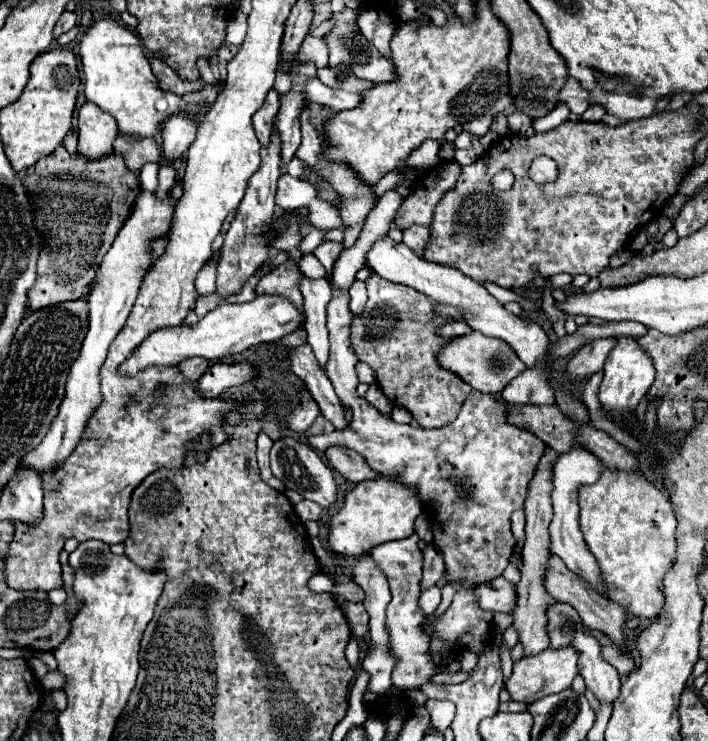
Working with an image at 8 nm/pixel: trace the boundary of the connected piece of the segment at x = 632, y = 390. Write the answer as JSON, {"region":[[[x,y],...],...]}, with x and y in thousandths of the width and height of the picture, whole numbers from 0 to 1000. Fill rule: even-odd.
{"region":[[[869,453],[869,459],[871,459],[871,467],[866,470],[866,475],[860,475],[860,480],[855,486],[855,497],[852,497],[855,510],[846,521],[846,543],[852,545],[852,551],[857,556],[888,559],[919,524],[919,518],[925,513],[925,497],[922,497],[919,480],[903,470],[897,456]]]}

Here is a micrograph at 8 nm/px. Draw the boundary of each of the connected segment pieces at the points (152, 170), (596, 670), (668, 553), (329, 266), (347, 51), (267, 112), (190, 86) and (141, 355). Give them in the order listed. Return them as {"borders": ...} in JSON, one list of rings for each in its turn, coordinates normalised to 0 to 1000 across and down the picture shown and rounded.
{"borders":[[[[208,220],[199,228],[196,244],[202,256],[218,259],[223,250],[225,223],[220,220]]],[[[812,850],[806,872],[818,880],[818,910],[826,915],[829,928],[846,942],[846,947],[869,947],[874,939],[874,910],[852,891],[849,869],[826,850]]],[[[855,632],[840,653],[818,656],[818,686],[821,686],[818,707],[826,731],[849,767],[852,783],[857,788],[857,807],[877,815],[886,831],[928,834],[936,818],[936,799],[934,799],[936,777],[951,758],[951,742],[953,742],[951,718],[956,702],[945,672],[934,661],[928,661],[908,640]]],[[[459,324],[459,327],[453,327],[448,335],[445,335],[445,348],[459,359],[459,367],[468,372],[468,367],[470,367],[470,359],[473,359],[473,354],[476,354],[476,345],[482,343],[482,337],[484,337],[484,329],[479,329],[479,327],[465,327],[465,324]]],[[[487,11],[482,19],[470,22],[470,40],[459,49],[465,59],[465,89],[476,89],[482,84],[493,84],[501,103],[510,103],[521,111],[555,111],[561,108],[558,89],[549,78],[538,76],[532,65],[510,43],[499,43],[493,38],[493,27],[499,27],[499,13]]],[[[380,121],[380,130],[374,132],[374,140],[357,157],[360,181],[363,181],[366,192],[369,192],[369,197],[377,197],[383,192],[386,159],[391,154],[391,146],[394,146],[394,127],[391,127],[391,121]]],[[[216,78],[213,81],[213,92],[216,92],[216,100],[222,103],[225,108],[225,116],[236,124],[244,124],[244,127],[264,127],[264,124],[281,124],[290,113],[281,113],[281,111],[256,111],[256,105],[250,103],[250,97],[244,97],[227,78]]],[[[363,399],[346,410],[312,410],[301,421],[295,421],[275,440],[250,440],[230,443],[216,448],[196,470],[171,491],[171,502],[194,505],[208,494],[244,494],[270,480],[287,480],[292,486],[309,486],[315,480],[340,478],[366,464],[397,459],[400,453],[417,448],[431,435],[431,426],[417,416],[417,410],[397,399]]]]}

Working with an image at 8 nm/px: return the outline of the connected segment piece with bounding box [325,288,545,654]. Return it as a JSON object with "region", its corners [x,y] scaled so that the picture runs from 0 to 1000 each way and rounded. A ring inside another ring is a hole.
{"region":[[[470,389],[468,408],[462,410],[468,470],[459,502],[480,541],[496,548],[499,570],[487,580],[462,586],[462,596],[501,607],[516,618],[521,632],[535,640],[572,637],[572,653],[589,656],[595,677],[600,680],[609,675],[617,680],[609,699],[617,715],[612,718],[614,737],[629,753],[631,787],[647,785],[648,796],[643,799],[634,823],[614,842],[600,842],[600,850],[609,858],[617,853],[643,872],[643,880],[665,877],[674,883],[694,869],[696,826],[677,821],[668,794],[705,780],[719,761],[727,740],[722,694],[725,688],[739,686],[747,650],[770,599],[758,594],[758,588],[713,572],[713,548],[674,526],[660,534],[648,564],[623,580],[583,578],[538,561],[504,532],[507,510],[501,494],[507,486],[493,462],[493,443],[499,435],[493,405],[493,394]],[[631,710],[637,710],[637,718],[629,718]]]}

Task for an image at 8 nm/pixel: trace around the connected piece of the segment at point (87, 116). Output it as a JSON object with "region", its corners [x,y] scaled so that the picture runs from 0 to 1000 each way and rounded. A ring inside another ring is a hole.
{"region":[[[126,135],[112,146],[109,157],[112,157],[109,202],[126,216],[137,216],[145,208],[154,208],[160,202],[160,189],[168,181],[165,162]]]}

